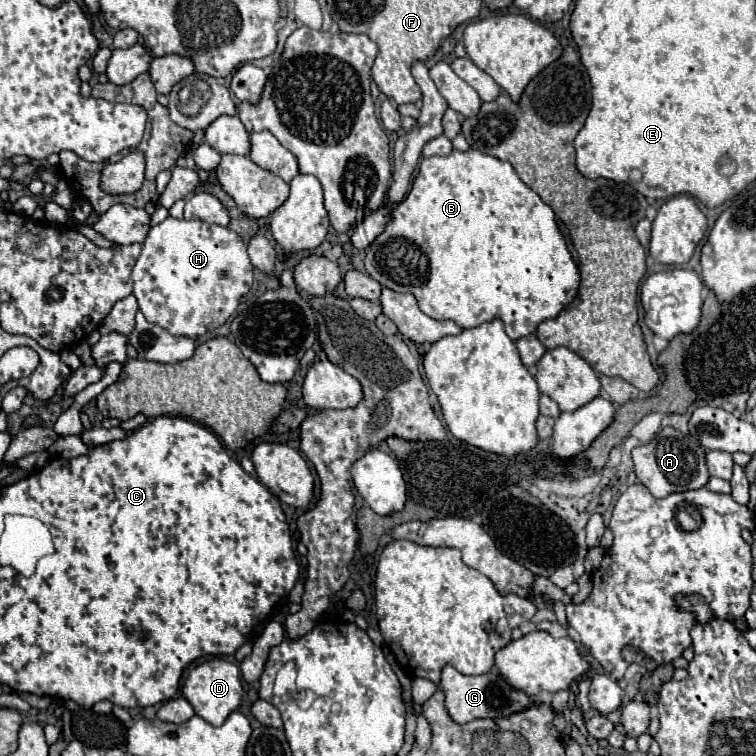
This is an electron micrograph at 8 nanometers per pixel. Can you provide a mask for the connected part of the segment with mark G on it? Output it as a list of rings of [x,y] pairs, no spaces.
[[[444,666],[438,686],[440,686],[440,690],[446,696],[446,710],[448,710],[450,718],[454,722],[458,722],[458,724],[466,724],[466,722],[472,722],[476,718],[508,716],[512,712],[520,712],[520,710],[532,706],[532,702],[534,702],[528,694],[508,686],[498,676],[496,670],[490,670],[490,672],[480,674],[480,676],[464,676],[454,666]]]

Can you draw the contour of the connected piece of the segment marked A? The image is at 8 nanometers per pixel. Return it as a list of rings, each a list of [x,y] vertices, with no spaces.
[[[662,428],[654,440],[648,444],[636,446],[632,450],[632,460],[634,460],[634,472],[640,484],[644,484],[650,494],[656,498],[664,498],[674,492],[686,492],[686,490],[698,490],[706,486],[710,474],[706,468],[706,458],[704,458],[704,448],[696,442],[692,436],[680,436],[678,430],[674,428]]]

